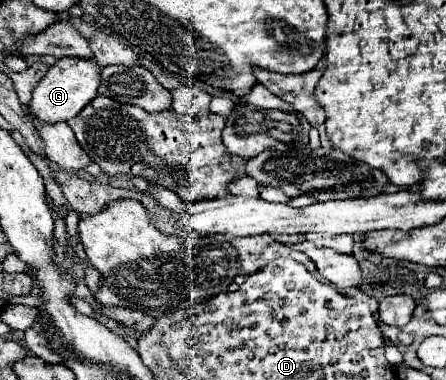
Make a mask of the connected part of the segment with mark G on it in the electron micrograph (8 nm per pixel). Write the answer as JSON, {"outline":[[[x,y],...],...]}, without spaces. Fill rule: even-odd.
{"outline":[[[62,58],[54,66],[48,68],[46,76],[38,82],[28,102],[28,116],[46,124],[66,122],[74,118],[88,102],[98,96],[98,80],[100,80],[100,66],[96,60],[82,60],[82,58]]]}

